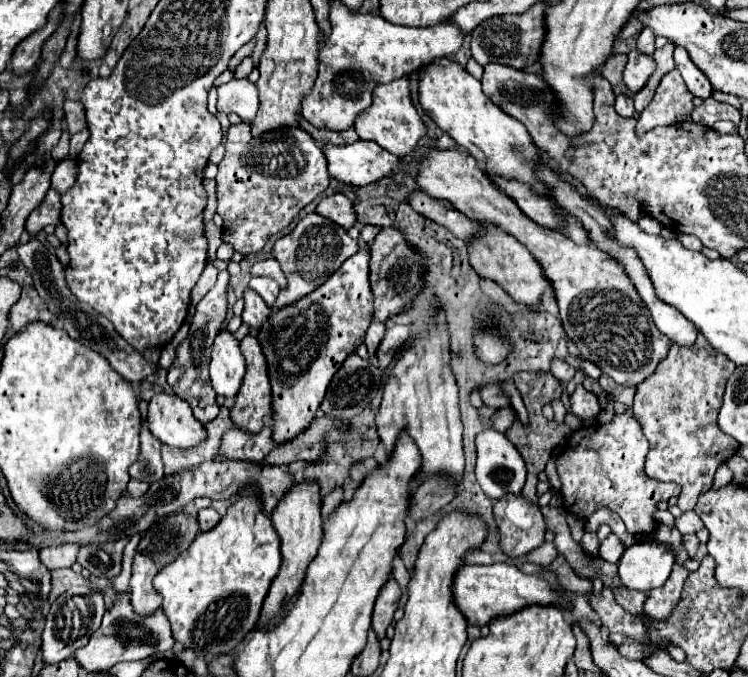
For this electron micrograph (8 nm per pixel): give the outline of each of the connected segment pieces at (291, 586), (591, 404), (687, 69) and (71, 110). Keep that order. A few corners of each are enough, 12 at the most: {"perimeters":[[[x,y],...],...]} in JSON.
{"perimeters":[[[300,480],[272,512],[282,566],[254,626],[298,594],[322,542],[320,492]],[[578,386],[570,396],[572,414],[594,418],[600,412],[598,396]],[[682,46],[674,50],[674,62],[688,90],[708,98],[712,86],[706,74],[690,60]],[[65,100],[64,114],[70,135],[87,127],[80,101]]]}

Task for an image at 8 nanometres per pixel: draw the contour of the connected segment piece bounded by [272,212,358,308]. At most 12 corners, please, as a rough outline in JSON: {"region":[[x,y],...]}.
{"region":[[316,212],[278,238],[272,256],[288,286],[274,306],[314,292],[358,252]]}

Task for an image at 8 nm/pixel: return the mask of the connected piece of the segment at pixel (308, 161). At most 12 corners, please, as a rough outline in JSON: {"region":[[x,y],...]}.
{"region":[[228,128],[224,242],[256,254],[330,184],[302,128]]}

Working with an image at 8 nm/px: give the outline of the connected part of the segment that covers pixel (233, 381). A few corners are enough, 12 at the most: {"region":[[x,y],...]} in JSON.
{"region":[[228,330],[214,340],[210,380],[214,392],[232,400],[246,364]]}

